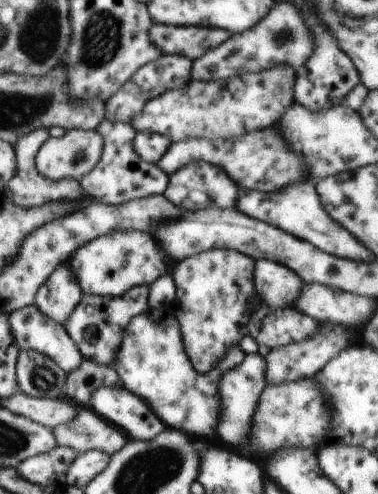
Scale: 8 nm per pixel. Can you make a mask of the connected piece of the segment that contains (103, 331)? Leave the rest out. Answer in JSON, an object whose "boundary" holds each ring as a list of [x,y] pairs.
{"boundary":[[[136,286],[120,297],[84,294],[63,326],[77,343],[84,358],[98,365],[114,368],[125,329],[134,317],[150,308],[149,293],[148,286]]]}

